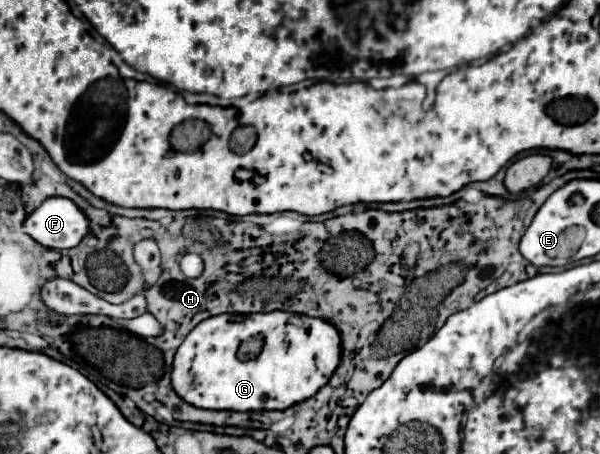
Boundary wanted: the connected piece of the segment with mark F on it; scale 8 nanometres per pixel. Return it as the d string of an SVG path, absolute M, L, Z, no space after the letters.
M48 198L24 220L24 232L49 249L78 246L90 232L88 218L68 198Z

